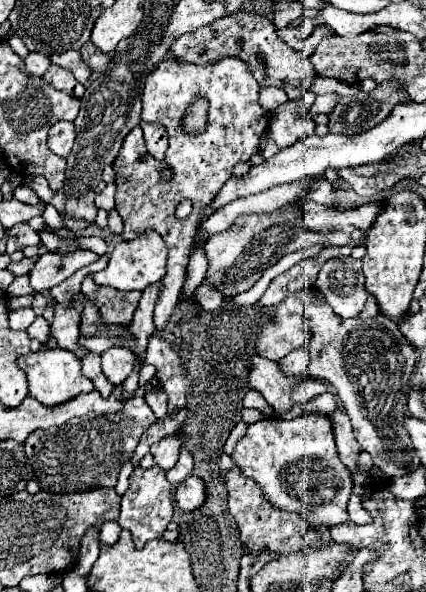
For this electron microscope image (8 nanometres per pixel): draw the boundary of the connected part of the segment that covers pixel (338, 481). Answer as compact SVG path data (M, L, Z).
M308 413L294 417L290 421L266 417L258 423L252 423L248 427L248 433L238 441L232 459L238 463L242 473L250 479L254 479L262 489L264 495L274 507L296 513L302 511L304 517L312 523L324 523L326 527L340 525L348 521L348 497L350 497L350 471L346 465L338 459L338 451L334 445L334 433L332 423L326 415L320 413Z

